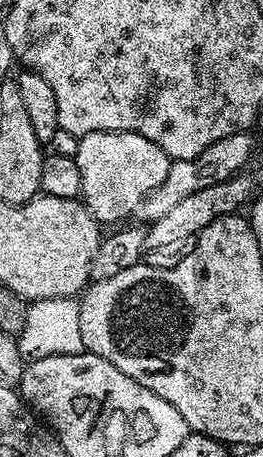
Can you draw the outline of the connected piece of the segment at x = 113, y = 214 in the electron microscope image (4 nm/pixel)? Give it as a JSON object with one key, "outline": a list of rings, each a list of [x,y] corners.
{"outline":[[[91,132],[79,137],[80,145],[76,151],[78,171],[82,173],[82,190],[80,196],[82,203],[90,210],[90,214],[101,226],[119,225],[129,218],[135,217],[138,206],[151,194],[162,182],[166,182],[166,176],[170,174],[172,160],[150,138],[142,138],[142,134],[133,132]]]}

